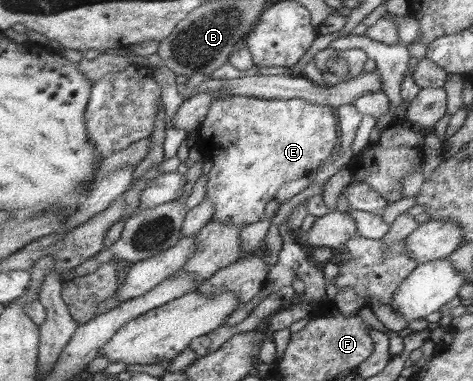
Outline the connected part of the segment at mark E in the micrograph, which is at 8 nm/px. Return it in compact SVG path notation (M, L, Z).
M223 96L214 99L206 115L203 126L197 128L197 140L194 145L203 157L211 158L214 167L207 181L207 195L214 203L212 219L225 225L236 223L250 224L258 222L264 216L265 205L273 199L279 199L279 191L287 187L287 183L295 183L296 179L315 177L323 167L327 167L327 158L339 151L339 119L337 107L314 104L306 99L259 99L255 96Z

